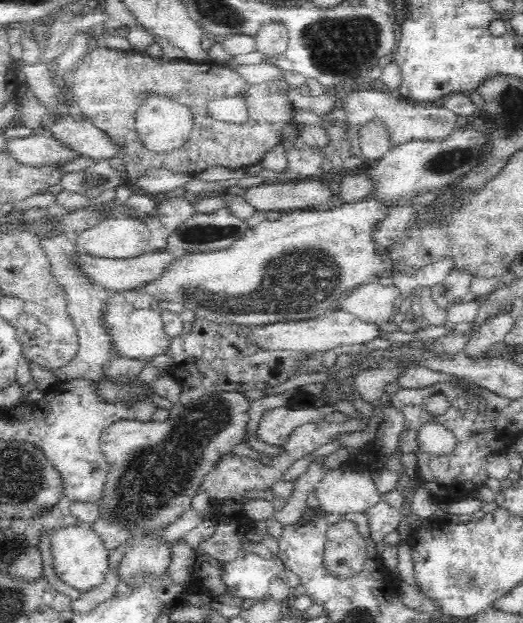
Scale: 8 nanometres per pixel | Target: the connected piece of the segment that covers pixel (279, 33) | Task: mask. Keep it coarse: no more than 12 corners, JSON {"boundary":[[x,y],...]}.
{"boundary":[[265,20],[251,34],[255,50],[283,52],[288,28],[282,20]]}

